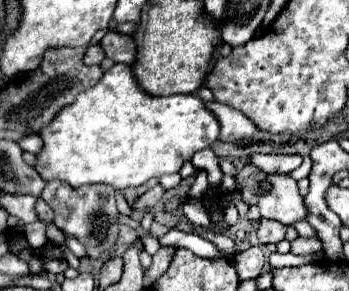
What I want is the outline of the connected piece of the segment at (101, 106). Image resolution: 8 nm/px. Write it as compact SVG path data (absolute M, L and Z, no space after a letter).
M115 64L103 74L95 88L89 88L43 128L43 150L35 170L45 178L59 178L75 188L85 184L107 184L115 190L141 186L151 178L175 174L199 150L219 138L219 120L199 96L151 96L147 94L129 64Z

